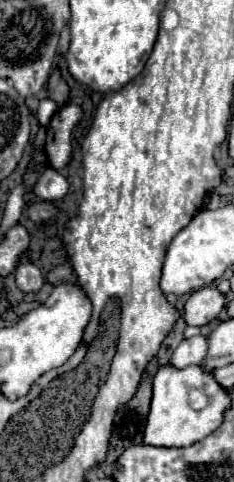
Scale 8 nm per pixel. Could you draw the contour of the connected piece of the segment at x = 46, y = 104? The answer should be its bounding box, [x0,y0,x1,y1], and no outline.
[37,99,57,125]

